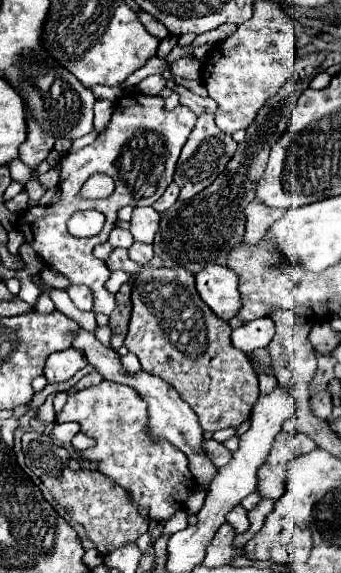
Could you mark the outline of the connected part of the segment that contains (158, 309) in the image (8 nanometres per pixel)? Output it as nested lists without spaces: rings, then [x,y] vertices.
[[[115,248],[107,258],[107,266],[109,270],[137,274],[125,346],[139,358],[141,368],[171,384],[195,410],[203,430],[239,428],[239,424],[251,416],[251,406],[255,404],[255,398],[259,398],[257,374],[247,354],[233,346],[229,322],[215,318],[199,294],[195,302],[195,276],[181,266],[145,270],[129,260],[125,248]]]

